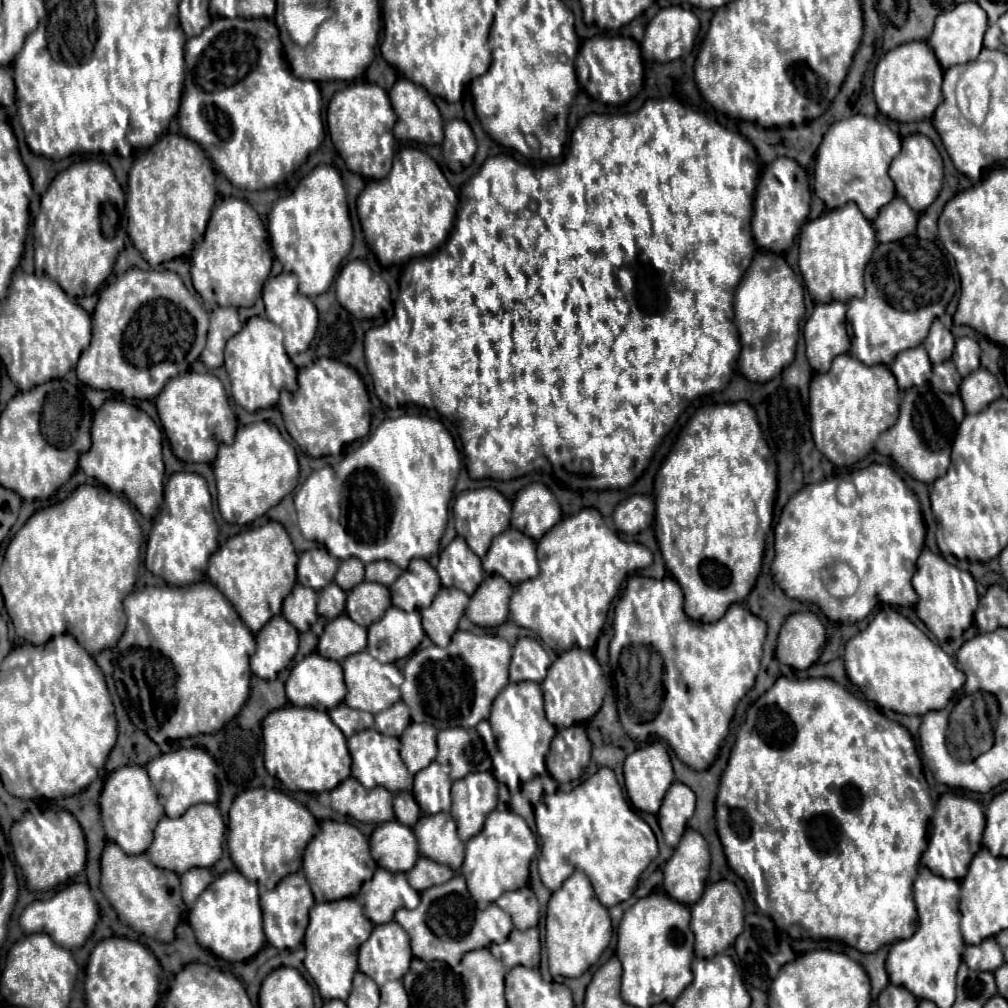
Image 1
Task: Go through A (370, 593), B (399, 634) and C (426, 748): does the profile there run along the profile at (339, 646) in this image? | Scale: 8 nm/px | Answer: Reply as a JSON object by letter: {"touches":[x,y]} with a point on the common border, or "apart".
{"A":{"touches":[356,622]},"B":{"touches":[366,638]},"C":"apart"}

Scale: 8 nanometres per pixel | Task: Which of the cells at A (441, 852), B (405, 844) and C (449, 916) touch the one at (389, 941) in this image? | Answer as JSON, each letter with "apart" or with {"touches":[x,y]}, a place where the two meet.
{"A":"apart","B":"apart","C":{"touches":[407,934]}}

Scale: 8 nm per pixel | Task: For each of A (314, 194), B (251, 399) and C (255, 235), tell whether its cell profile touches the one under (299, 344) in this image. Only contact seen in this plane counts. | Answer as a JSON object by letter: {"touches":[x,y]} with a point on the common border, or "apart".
{"A":{"touches":[296,283]},"B":{"touches":[282,331]},"C":{"touches":[263,285]}}

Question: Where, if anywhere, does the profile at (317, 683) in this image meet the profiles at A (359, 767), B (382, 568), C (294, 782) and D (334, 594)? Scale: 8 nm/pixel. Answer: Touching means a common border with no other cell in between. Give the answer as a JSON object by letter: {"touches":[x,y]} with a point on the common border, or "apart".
{"A":"apart","B":"apart","C":{"touches":[308,707]},"D":"apart"}

